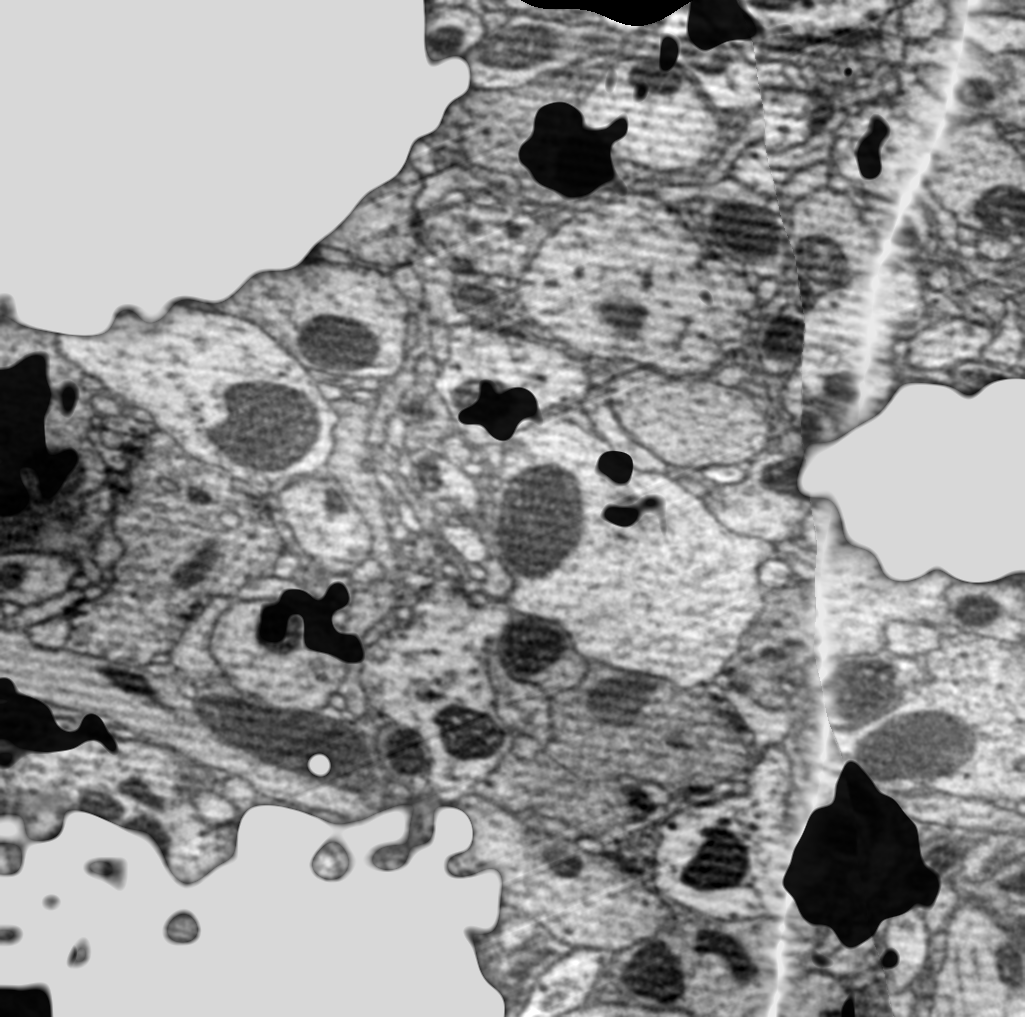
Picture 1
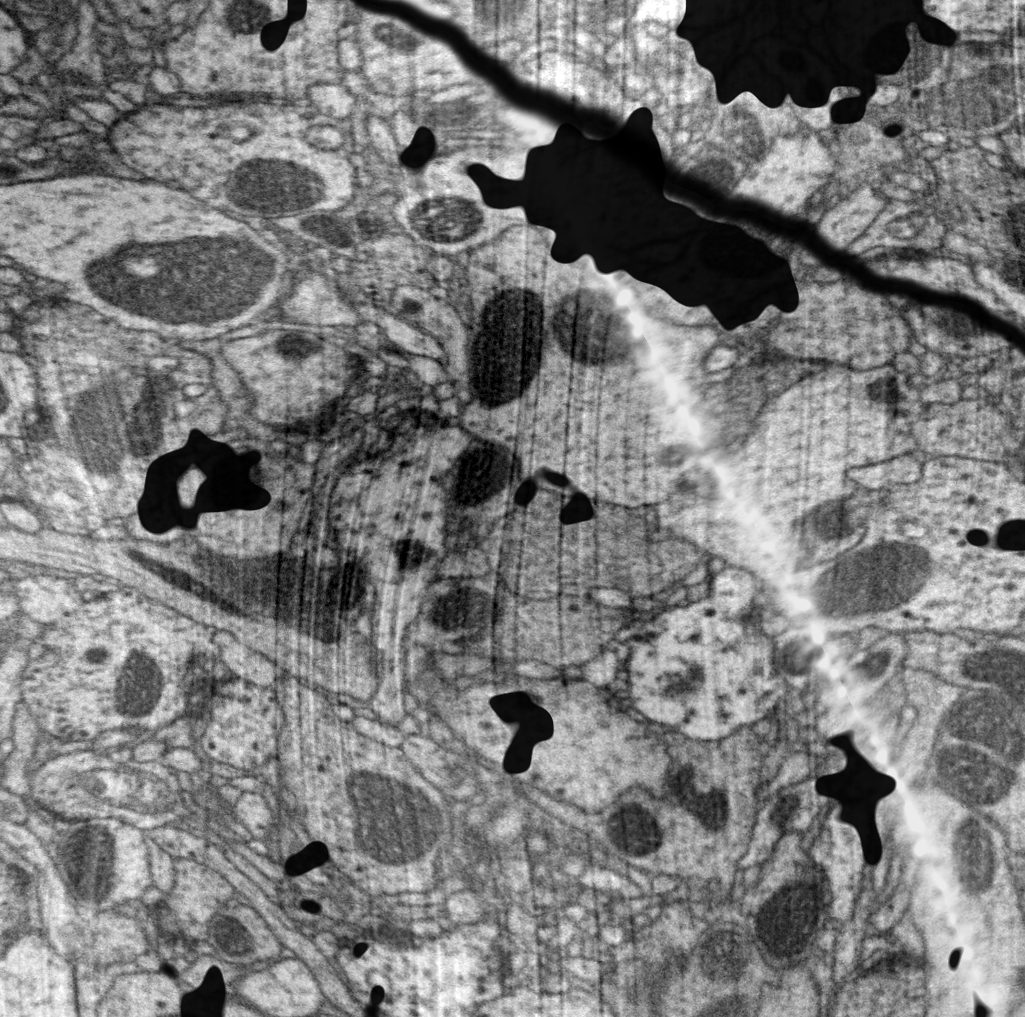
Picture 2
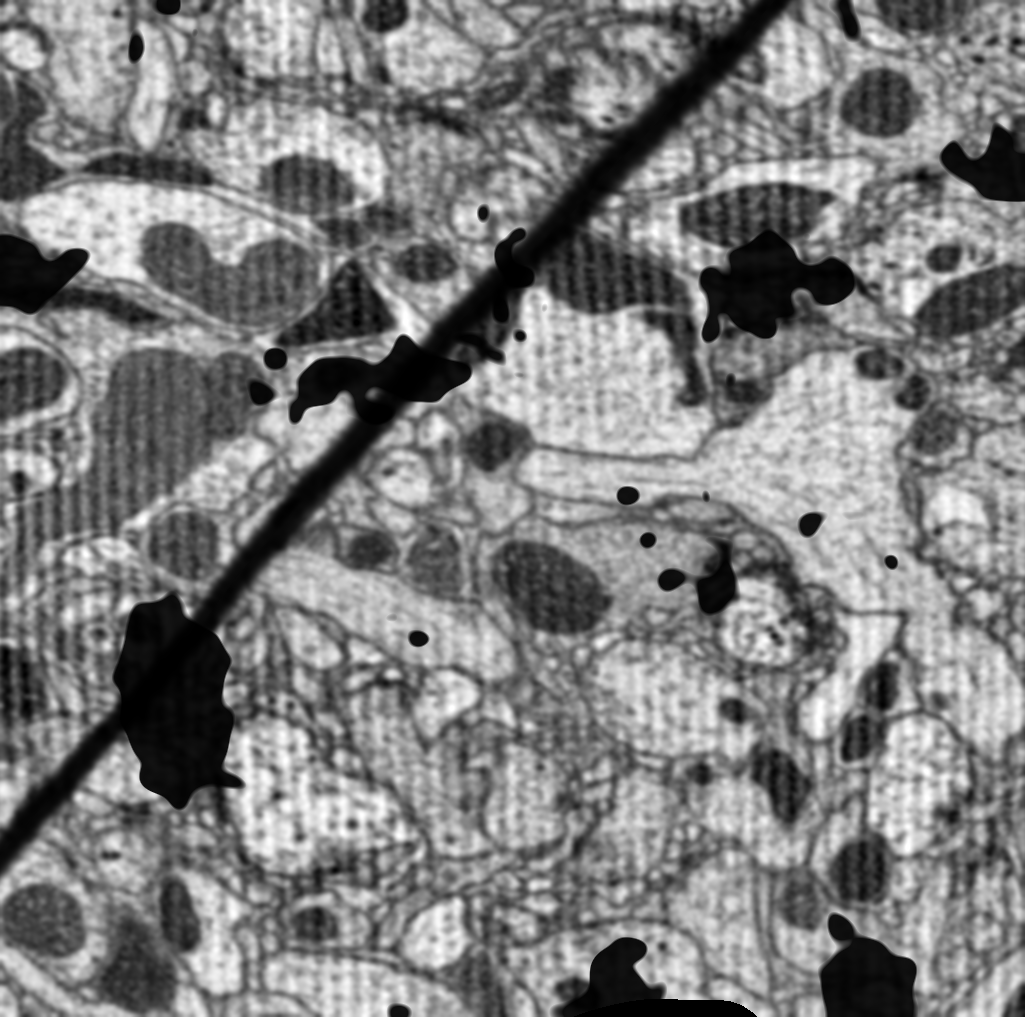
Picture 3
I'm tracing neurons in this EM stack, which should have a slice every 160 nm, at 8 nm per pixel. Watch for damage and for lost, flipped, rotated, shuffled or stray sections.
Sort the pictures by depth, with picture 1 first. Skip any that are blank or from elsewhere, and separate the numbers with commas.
1, 2, 3

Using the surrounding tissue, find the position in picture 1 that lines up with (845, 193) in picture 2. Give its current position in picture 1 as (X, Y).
(931, 329)

